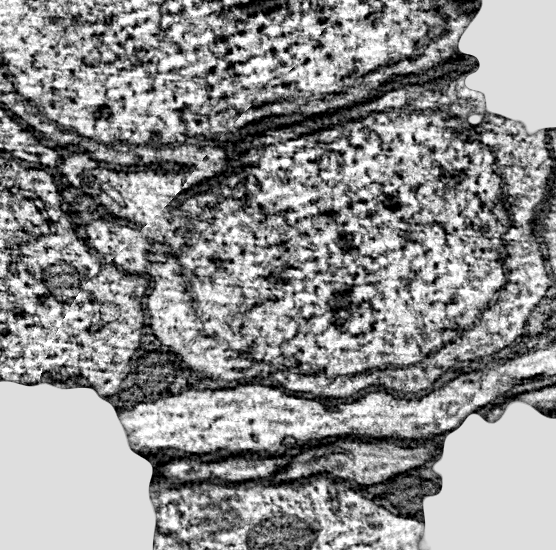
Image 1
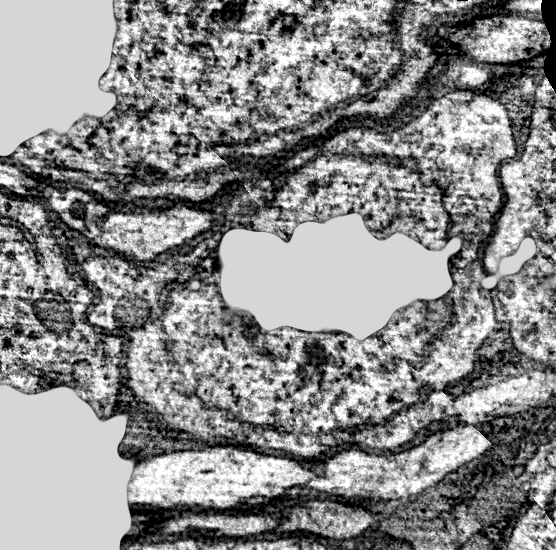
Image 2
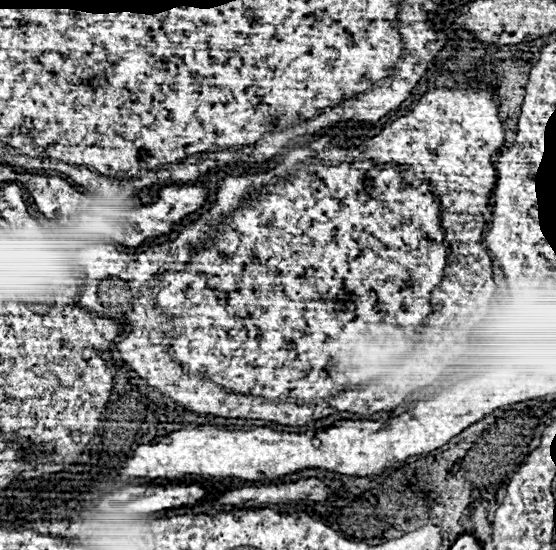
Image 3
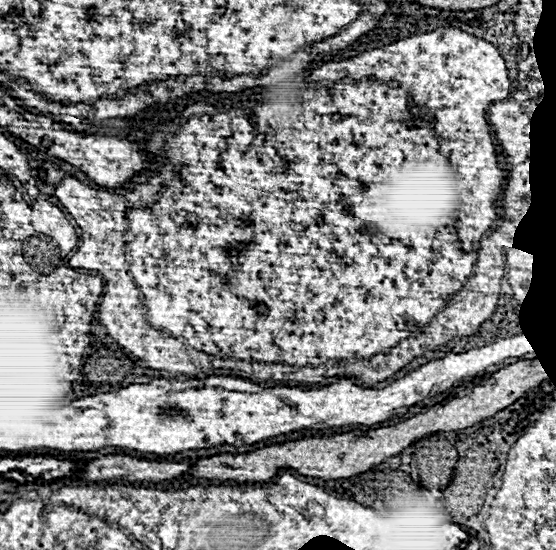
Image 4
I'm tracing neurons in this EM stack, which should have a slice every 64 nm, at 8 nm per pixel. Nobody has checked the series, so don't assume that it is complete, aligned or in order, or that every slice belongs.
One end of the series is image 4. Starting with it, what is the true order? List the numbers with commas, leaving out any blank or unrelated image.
4, 1, 2, 3

